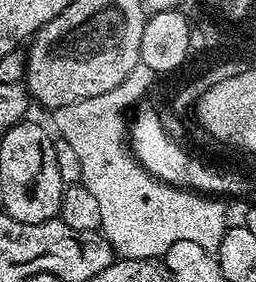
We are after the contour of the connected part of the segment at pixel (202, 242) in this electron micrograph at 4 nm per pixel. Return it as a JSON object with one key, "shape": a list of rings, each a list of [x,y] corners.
{"shape":[[[139,63],[134,70],[130,70],[130,74],[126,74],[126,78],[122,78],[122,82],[118,82],[118,86],[114,86],[114,90],[106,90],[106,94],[98,94],[98,98],[86,98],[67,104],[54,112],[57,128],[55,131],[59,139],[70,142],[74,154],[78,154],[78,162],[82,162],[82,186],[90,190],[90,194],[94,194],[102,210],[99,231],[111,242],[113,253],[126,260],[156,260],[163,257],[160,256],[163,252],[170,251],[175,244],[180,244],[183,240],[189,240],[200,248],[216,250],[230,227],[223,199],[209,198],[187,188],[168,184],[152,176],[133,155],[129,139],[130,124],[127,119],[124,121],[124,112],[131,113],[149,94],[152,80],[154,73]]]}

